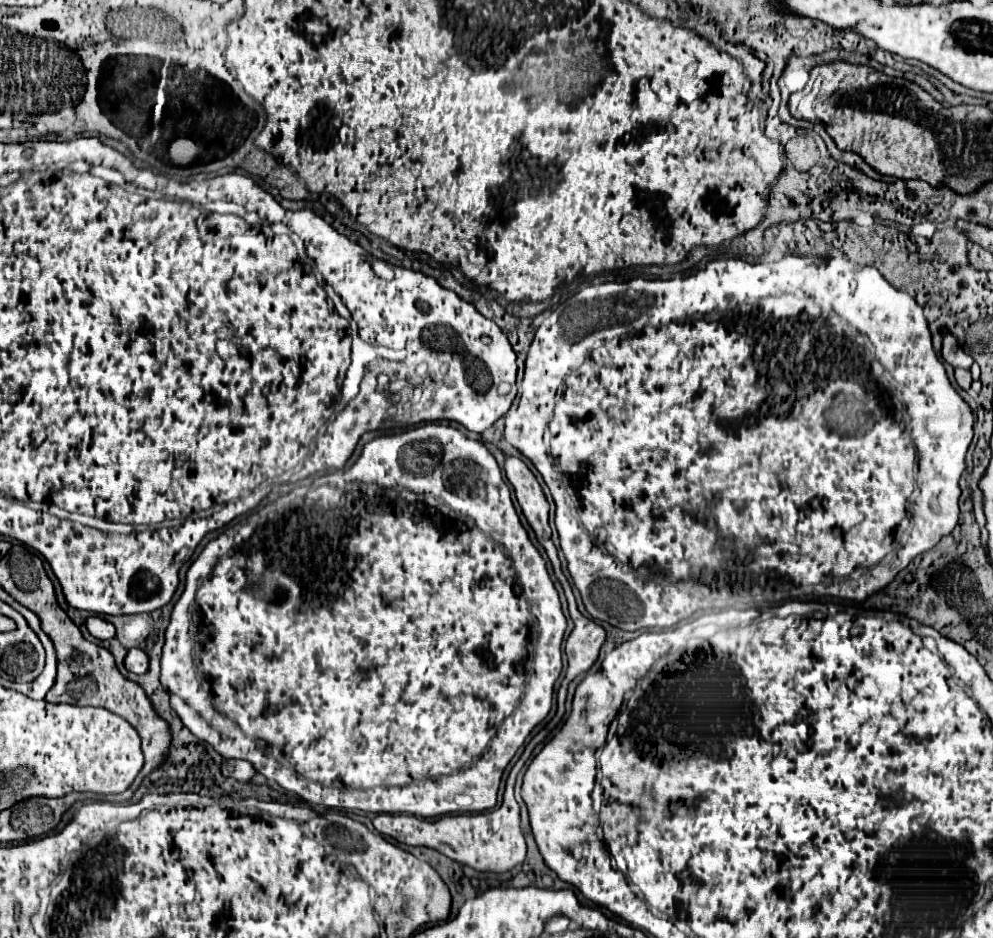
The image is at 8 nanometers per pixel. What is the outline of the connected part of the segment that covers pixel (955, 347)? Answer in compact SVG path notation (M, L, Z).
M946 335L942 341L942 359L946 363L950 363L952 367L964 367L970 369L970 365L974 363L974 359L962 349L960 341L954 335Z

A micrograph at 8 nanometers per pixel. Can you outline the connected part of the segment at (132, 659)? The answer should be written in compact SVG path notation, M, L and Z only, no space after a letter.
M130 649L124 659L124 667L132 673L142 675L148 671L148 655L142 649Z

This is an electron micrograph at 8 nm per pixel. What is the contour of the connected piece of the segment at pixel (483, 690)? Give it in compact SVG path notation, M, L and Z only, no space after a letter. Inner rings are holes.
M426 423L426 425L414 427L414 429L406 429L406 431L398 431L398 433L390 433L390 435L382 435L382 437L372 439L370 443L364 445L362 455L358 457L358 461L350 469L338 471L338 473L330 473L330 475L324 477L324 481L326 483L320 483L320 481L314 483L318 487L318 493L312 493L310 509L306 509L306 503L302 503L302 499L298 499L298 495L294 495L294 491L288 493L288 495L282 495L276 501L272 501L272 503L252 511L244 519L244 525L240 521L232 529L228 529L222 535L218 535L216 539L212 539L204 547L204 551L191 564L186 573L184 592L180 595L180 599L176 601L176 605L174 605L174 611L172 611L172 617L170 617L170 625L166 629L166 643L164 643L164 649L162 649L160 682L170 695L171 708L176 711L180 721L198 739L202 739L208 745L212 745L224 759L236 757L236 759L250 761L254 765L256 773L264 775L266 779L276 781L282 789L286 789L290 793L296 793L296 795L300 795L302 799L306 799L308 803L314 803L314 805L324 805L324 807L334 807L334 809L358 809L358 811L364 811L364 813L390 813L390 815L406 813L406 815L416 815L416 817L422 817L422 819L430 819L430 817L438 817L438 815L448 815L448 813L480 813L480 811L492 809L496 805L496 795L498 795L498 787L500 787L500 779L502 779L504 769L508 767L508 763L512 761L516 751L524 745L524 741L530 735L530 731L538 723L542 723L546 719L546 715L548 715L548 711L552 707L554 683L556 683L556 679L562 673L562 649L560 649L560 645L562 645L564 631L566 631L566 617L564 617L564 613L560 609L558 591L554 589L554 583L550 579L548 571L546 571L546 561L542 559L538 549L532 545L532 541L528 539L526 529L520 523L520 517L518 517L518 513L516 513L516 509L512 505L512 499L510 499L510 489L504 483L504 479L502 479L502 471L500 471L496 459L490 455L490 451L484 447L484 443L464 437L454 427L446 427L446 425L438 425L438 423ZM190 603L194 603L194 611L190 611L190 635L188 635L188 609L190 609ZM193 648L196 663L202 665L202 671L206 673L206 679L210 683L212 707L224 719L224 721L210 723L212 727L184 699L186 695L190 695L190 691L200 687L200 677L193 659Z

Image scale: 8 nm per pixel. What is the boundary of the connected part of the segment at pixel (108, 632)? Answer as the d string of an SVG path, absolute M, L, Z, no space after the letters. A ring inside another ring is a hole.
M92 615L92 617L86 621L86 627L88 627L90 635L96 637L96 639L102 639L102 641L104 641L104 639L114 639L114 625L108 623L108 621L104 621L102 617Z

